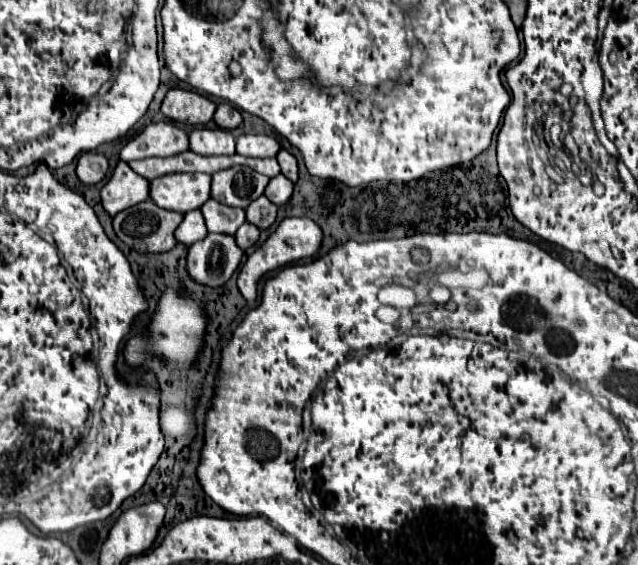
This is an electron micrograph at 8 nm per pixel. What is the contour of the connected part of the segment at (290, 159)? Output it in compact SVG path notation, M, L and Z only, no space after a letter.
M280 150L276 158L278 158L278 164L282 168L282 174L286 178L290 178L292 182L296 182L298 180L298 160L296 160L296 156L290 154L288 150Z

